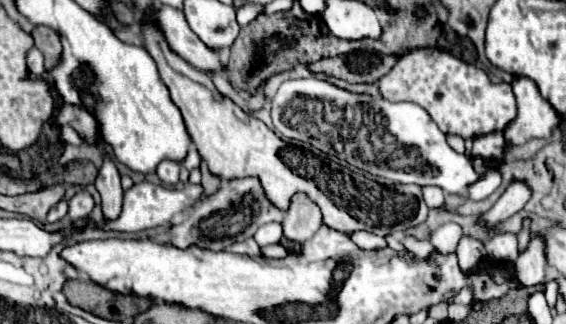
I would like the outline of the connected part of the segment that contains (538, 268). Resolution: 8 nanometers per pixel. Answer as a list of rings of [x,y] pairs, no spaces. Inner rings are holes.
[[[538,235],[530,239],[530,245],[524,253],[520,253],[516,261],[516,281],[522,287],[534,287],[540,283],[546,283],[544,277],[546,259],[544,259],[544,243]]]

